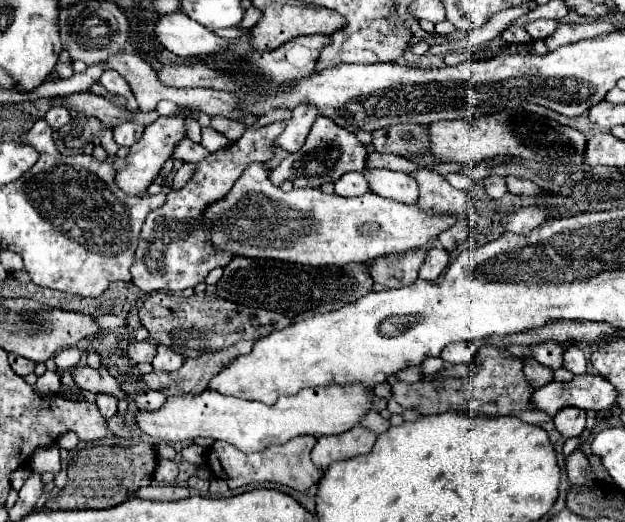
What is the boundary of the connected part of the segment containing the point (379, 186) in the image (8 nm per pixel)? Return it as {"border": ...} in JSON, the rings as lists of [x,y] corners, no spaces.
{"border":[[[365,167],[363,177],[369,183],[369,189],[381,197],[391,197],[403,203],[415,203],[419,199],[417,183],[411,175],[391,169],[369,169]]]}

